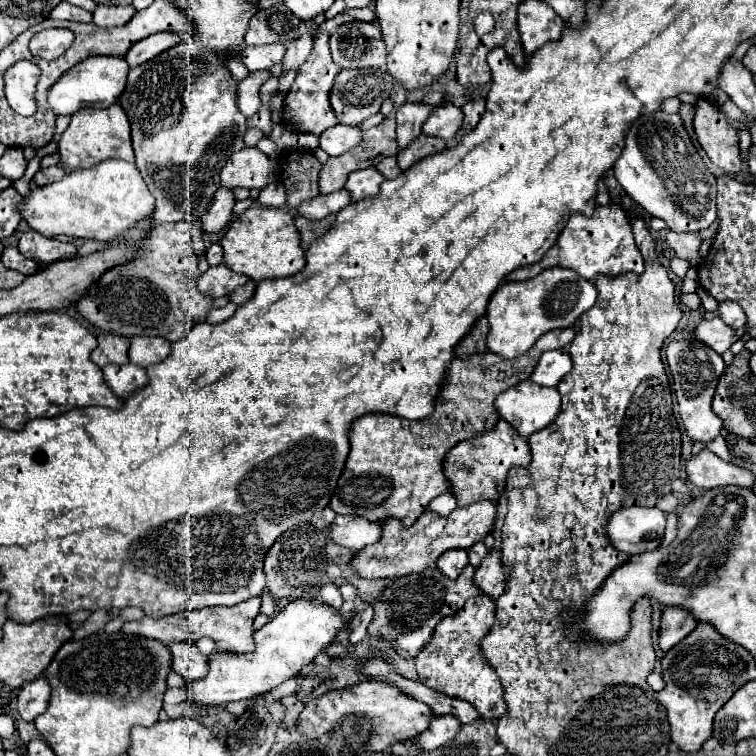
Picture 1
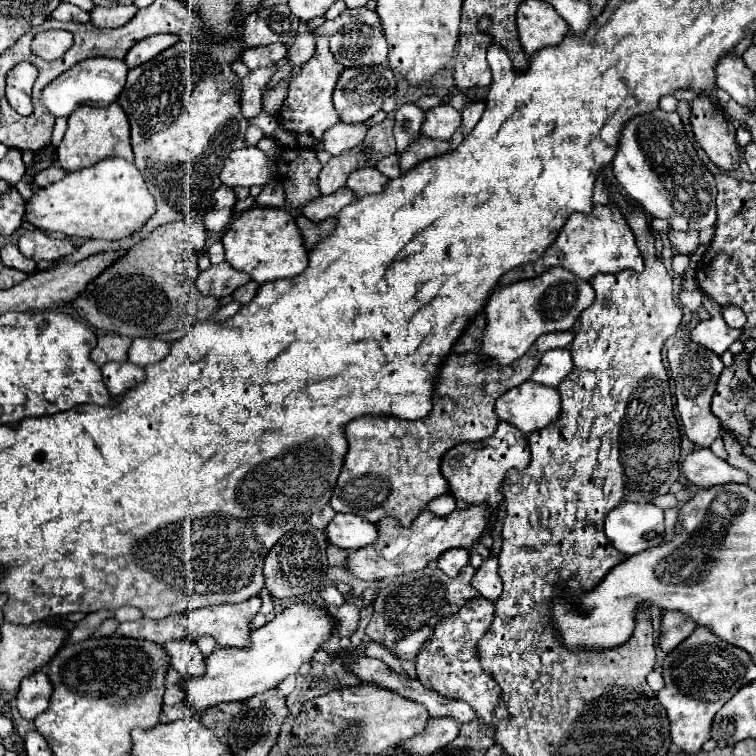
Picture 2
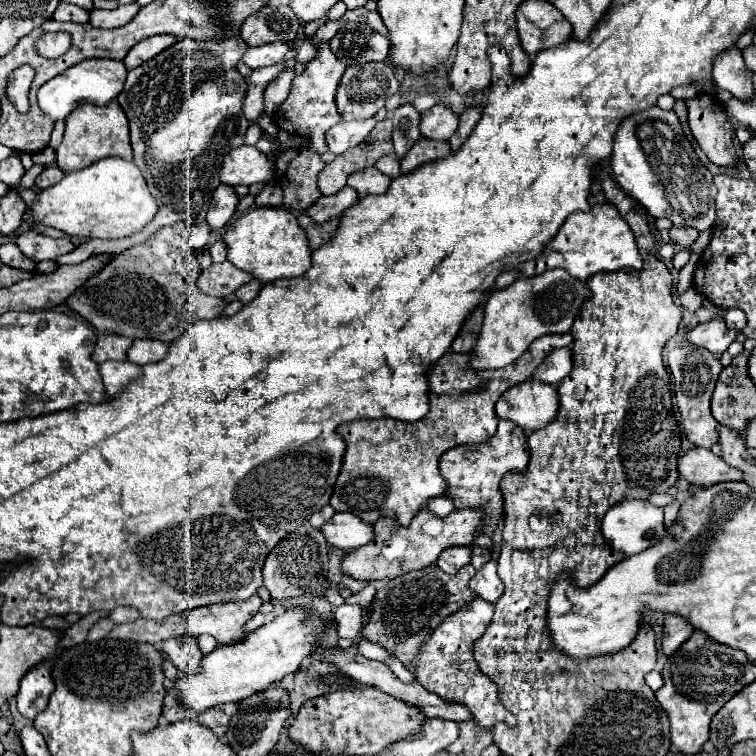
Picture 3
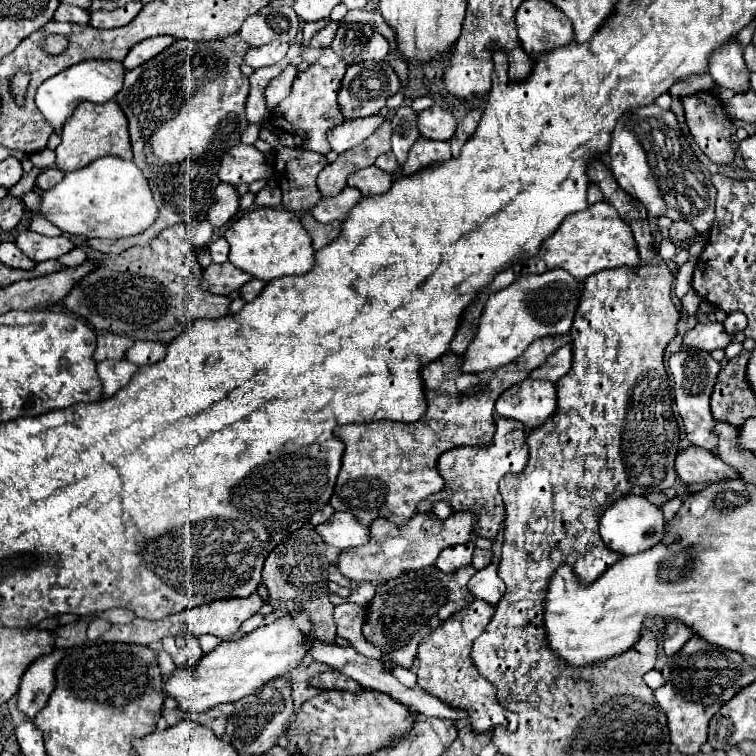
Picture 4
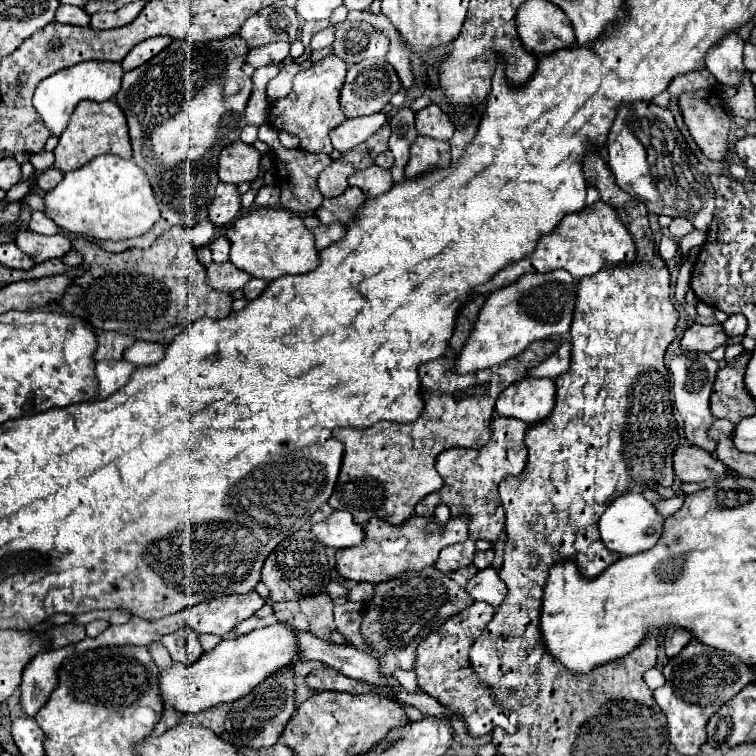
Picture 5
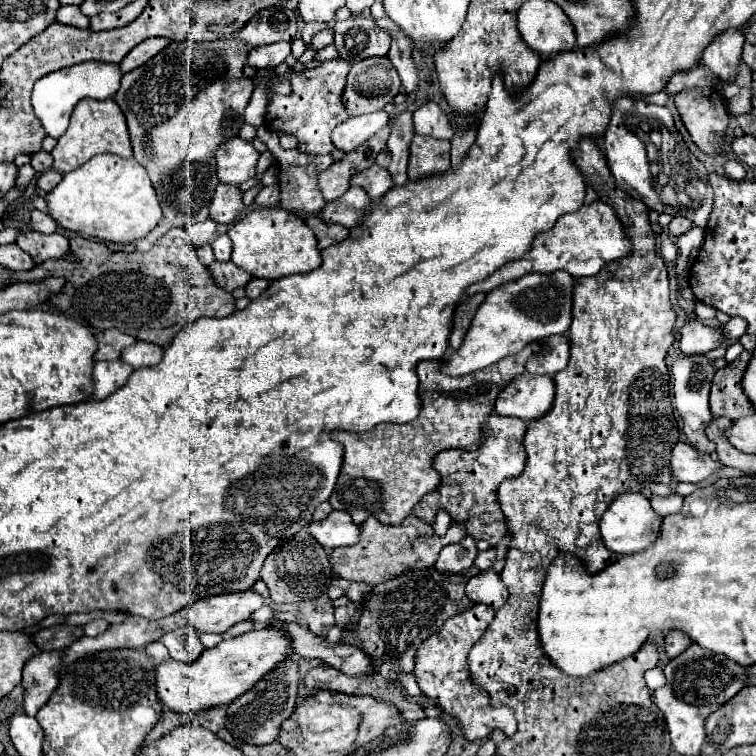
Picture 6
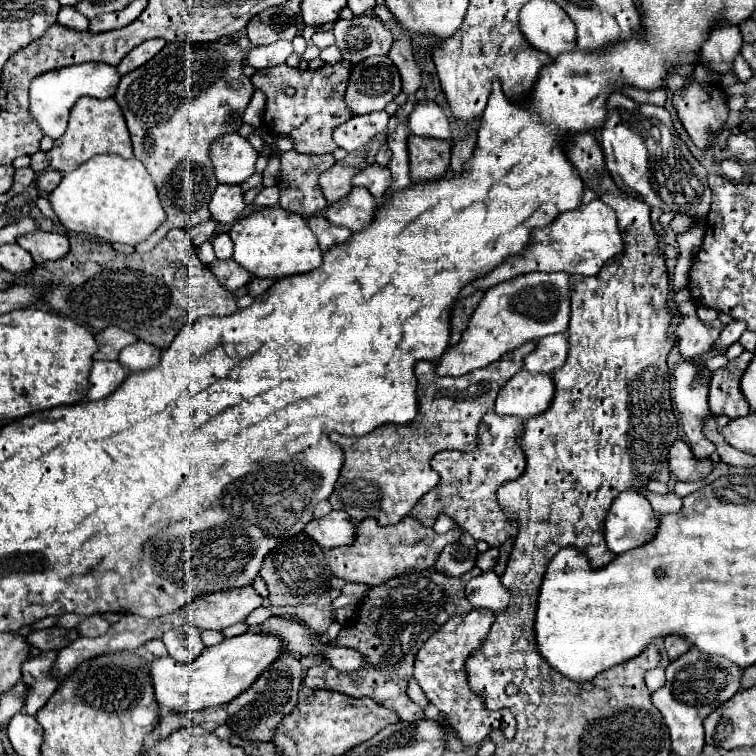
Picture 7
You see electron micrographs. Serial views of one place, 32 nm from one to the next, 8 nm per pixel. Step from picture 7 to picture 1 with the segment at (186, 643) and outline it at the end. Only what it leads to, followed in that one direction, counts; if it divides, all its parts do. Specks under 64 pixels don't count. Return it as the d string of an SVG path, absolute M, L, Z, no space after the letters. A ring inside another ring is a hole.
M168 644L172 652L172 670L188 682L196 682L208 674L208 658L198 652L196 644Z

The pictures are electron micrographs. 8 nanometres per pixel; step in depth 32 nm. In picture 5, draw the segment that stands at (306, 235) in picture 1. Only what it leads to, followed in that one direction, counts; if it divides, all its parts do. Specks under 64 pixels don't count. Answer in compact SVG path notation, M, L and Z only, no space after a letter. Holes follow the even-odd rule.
M306 214L304 216L304 226L314 234L316 250L322 250L322 248L330 246L330 244L334 244L336 240L340 240L344 236L344 226L340 222L334 222L330 226L324 226L312 214Z

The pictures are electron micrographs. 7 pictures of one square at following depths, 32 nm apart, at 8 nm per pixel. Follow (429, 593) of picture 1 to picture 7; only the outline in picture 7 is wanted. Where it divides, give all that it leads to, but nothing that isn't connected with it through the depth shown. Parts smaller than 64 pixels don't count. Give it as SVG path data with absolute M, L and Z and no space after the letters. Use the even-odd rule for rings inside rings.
M422 570L398 576L384 584L374 586L364 604L358 606L358 620L340 630L340 636L334 644L352 646L362 652L368 660L368 668L356 674L344 674L336 668L330 668L326 660L318 666L312 666L304 676L304 686L310 690L336 690L354 698L370 696L388 708L394 708L400 720L416 722L424 718L424 710L414 704L406 694L406 682L412 676L414 656L418 648L454 614L464 614L472 610L472 604L466 600L464 586L468 574L460 578L450 578L436 570Z

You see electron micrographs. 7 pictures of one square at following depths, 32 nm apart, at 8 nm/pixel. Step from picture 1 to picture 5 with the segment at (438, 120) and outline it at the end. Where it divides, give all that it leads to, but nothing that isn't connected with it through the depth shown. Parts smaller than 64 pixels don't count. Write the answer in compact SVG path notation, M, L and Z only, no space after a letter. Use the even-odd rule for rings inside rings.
M430 104L428 108L416 112L416 130L422 136L436 138L436 140L450 140L454 134L454 122L440 106Z

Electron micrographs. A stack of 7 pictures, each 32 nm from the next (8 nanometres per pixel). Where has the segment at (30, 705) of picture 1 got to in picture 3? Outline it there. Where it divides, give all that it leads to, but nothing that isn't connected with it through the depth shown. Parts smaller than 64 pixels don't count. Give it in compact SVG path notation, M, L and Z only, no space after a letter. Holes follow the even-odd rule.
M44 662L22 678L20 690L16 696L18 712L24 718L34 720L36 714L40 714L48 706L48 698L52 690L54 690L54 682L50 676L50 662Z

